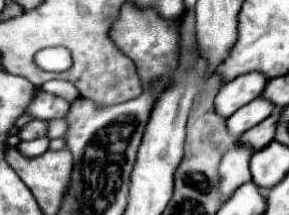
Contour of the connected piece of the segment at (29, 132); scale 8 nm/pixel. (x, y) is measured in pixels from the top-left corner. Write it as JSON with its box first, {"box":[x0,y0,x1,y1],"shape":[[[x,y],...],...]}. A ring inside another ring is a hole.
{"box":[17,119,47,141],"shape":[[[33,119],[23,129],[19,129],[17,135],[19,135],[21,141],[31,141],[35,137],[43,137],[45,131],[47,131],[47,123],[45,121],[39,121],[39,119]]]}

